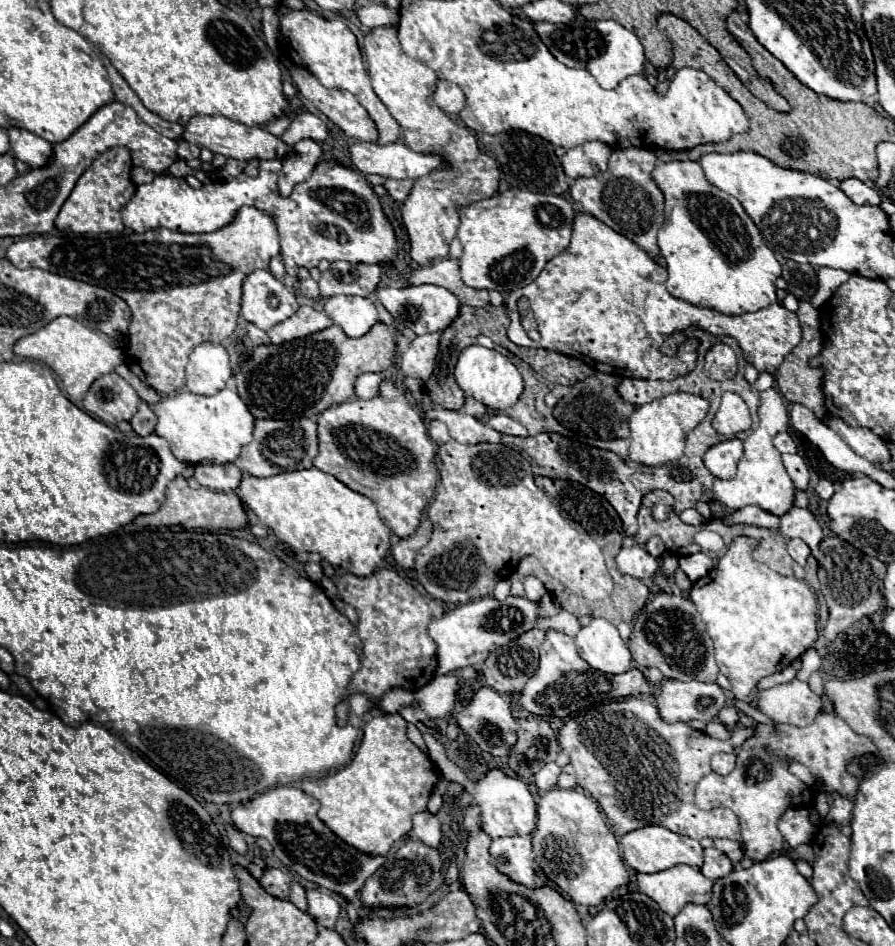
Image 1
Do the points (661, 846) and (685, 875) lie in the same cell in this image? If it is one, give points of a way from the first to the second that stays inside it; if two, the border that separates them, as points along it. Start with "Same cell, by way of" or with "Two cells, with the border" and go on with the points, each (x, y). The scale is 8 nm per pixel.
Two cells, with the border (635, 874), (655, 874), (656, 872), (673, 868), (678, 864), (687, 864), (688, 866), (700, 869)

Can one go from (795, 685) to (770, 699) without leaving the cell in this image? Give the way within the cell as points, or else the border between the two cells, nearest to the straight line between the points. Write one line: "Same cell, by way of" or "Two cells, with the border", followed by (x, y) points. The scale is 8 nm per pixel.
Same cell, by way of (784, 694)

